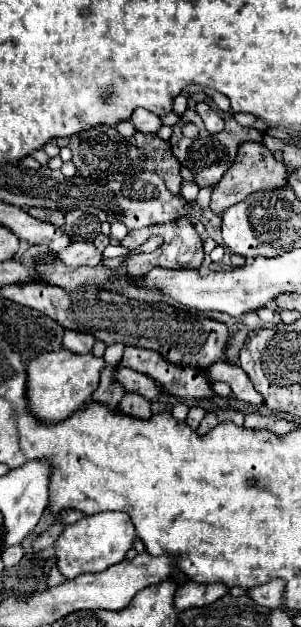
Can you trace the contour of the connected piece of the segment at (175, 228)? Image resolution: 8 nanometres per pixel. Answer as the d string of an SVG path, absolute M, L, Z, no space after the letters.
M178 218L176 222L168 222L168 224L162 224L162 226L148 226L148 228L142 228L142 230L130 230L128 236L122 240L122 246L128 246L128 248L138 248L140 244L144 244L150 236L162 236L164 238L164 244L150 256L144 256L144 262L140 262L140 268L128 268L130 274L138 276L138 274L144 274L150 266L162 266L162 268L180 268L180 266L190 266L190 268L200 268L202 260L204 260L204 250L202 250L202 238L200 234L196 232L194 224L188 220L188 218Z

